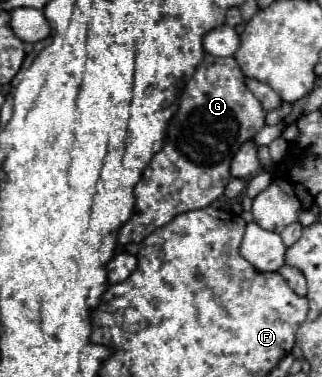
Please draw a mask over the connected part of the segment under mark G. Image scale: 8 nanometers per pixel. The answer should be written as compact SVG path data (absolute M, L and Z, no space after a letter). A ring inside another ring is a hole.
M206 55L194 77L186 83L180 107L170 121L162 151L158 151L138 181L136 207L130 221L118 231L118 243L142 243L154 229L170 223L176 215L208 207L224 193L230 181L230 161L242 143L250 141L264 127L266 111L244 85L244 75L234 57ZM208 169L210 183L200 181ZM200 185L208 185L202 189Z

